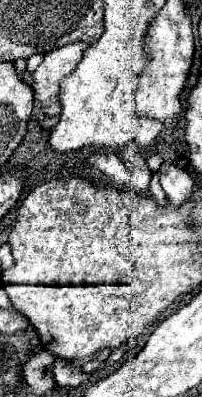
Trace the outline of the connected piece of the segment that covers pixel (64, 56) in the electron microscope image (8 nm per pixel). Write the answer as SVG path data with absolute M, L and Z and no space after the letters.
M71 43L59 47L45 55L45 59L36 68L35 85L37 85L37 99L43 103L45 115L59 115L61 104L59 99L61 80L69 75L75 65L81 61L87 43Z

